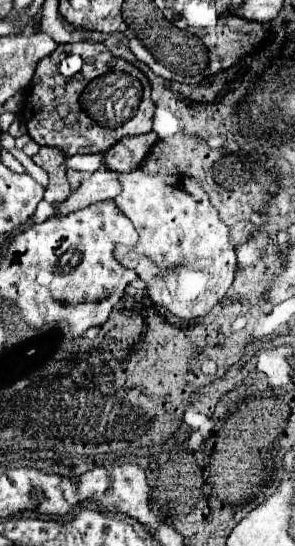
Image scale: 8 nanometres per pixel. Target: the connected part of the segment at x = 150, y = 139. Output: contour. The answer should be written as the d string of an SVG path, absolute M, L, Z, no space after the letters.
M146 132L138 138L124 138L104 154L104 164L114 172L136 170L144 162L146 154L150 152L156 140L156 132Z

